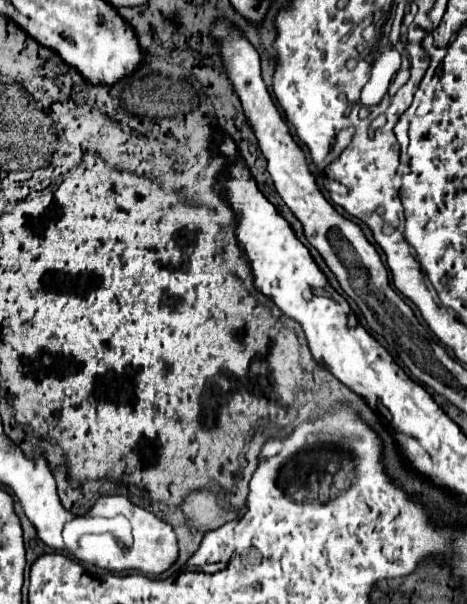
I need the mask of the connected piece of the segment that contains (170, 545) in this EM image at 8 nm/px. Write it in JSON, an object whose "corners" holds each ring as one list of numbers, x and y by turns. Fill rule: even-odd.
{"corners":[[117,495,117,497,101,497,101,501,95,505,93,513,101,513,101,517,113,515,117,519,117,529,107,529,103,533,89,533,85,537,85,543,81,545,97,545,93,549,79,549,77,559,91,563,99,569,105,571,141,571,141,573,151,573,159,575,167,571,179,557,179,547,177,547,177,537,171,529,169,523,159,519,157,515,133,505,127,497]]}

